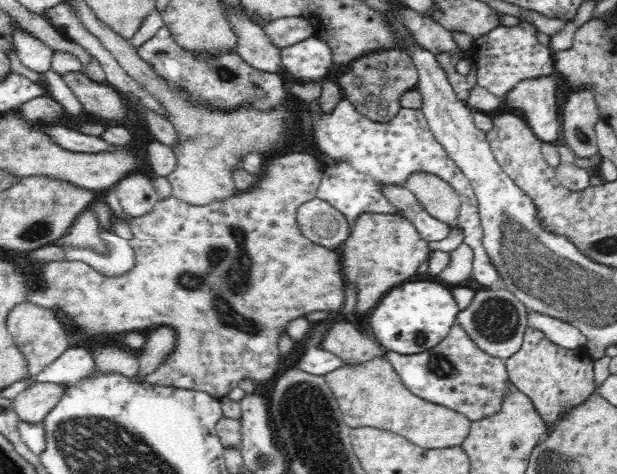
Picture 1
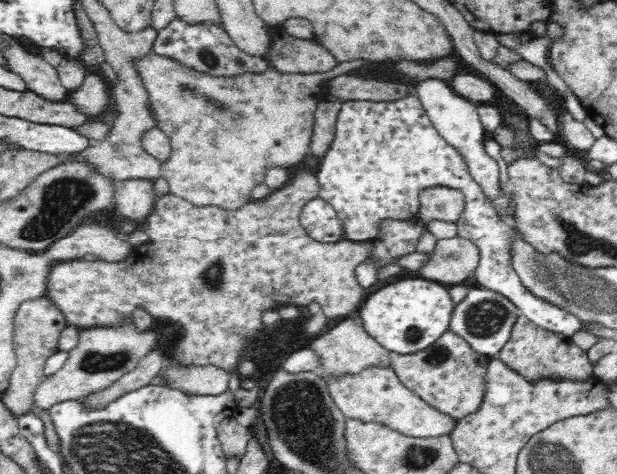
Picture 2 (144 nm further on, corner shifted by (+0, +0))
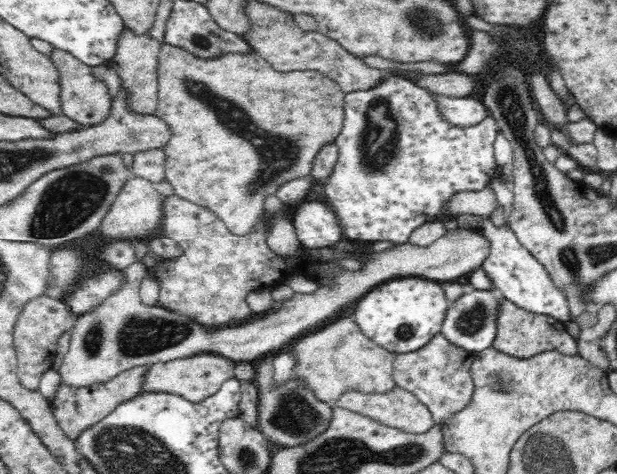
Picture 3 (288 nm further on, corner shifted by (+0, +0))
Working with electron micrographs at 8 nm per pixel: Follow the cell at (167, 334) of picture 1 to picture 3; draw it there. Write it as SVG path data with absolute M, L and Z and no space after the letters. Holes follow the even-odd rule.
M148 366L126 370L124 374L112 378L108 382L94 384L94 386L74 388L74 386L68 386L68 384L58 384L56 394L54 394L52 402L50 402L50 408L52 408L52 414L54 414L56 422L58 422L58 426L62 428L62 432L76 444L78 436L82 436L84 430L96 426L100 420L104 420L108 414L112 414L112 410L116 410L116 406L120 406L122 402L128 402L128 400L136 398L138 390L142 388L146 370L148 370Z

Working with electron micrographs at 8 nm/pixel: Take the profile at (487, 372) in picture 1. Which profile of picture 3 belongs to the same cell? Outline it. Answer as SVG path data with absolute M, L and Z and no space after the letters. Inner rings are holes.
M440 332L420 350L408 354L396 354L394 378L398 388L412 392L430 410L436 426L444 426L446 418L464 410L464 406L468 406L472 398L472 390L474 390L474 382L470 374L472 356L474 354L460 350L452 342L448 342Z

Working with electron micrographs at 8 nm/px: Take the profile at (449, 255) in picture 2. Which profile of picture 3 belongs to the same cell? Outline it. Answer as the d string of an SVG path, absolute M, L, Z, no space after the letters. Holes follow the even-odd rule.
M456 228L456 230L448 230L446 236L434 240L430 246L418 246L412 242L406 244L398 244L386 250L378 250L378 252L368 252L364 256L358 256L358 264L360 270L340 270L332 276L330 282L318 282L316 290L306 294L306 292L288 292L286 300L278 302L278 308L272 308L268 314L254 318L250 322L242 322L242 324L232 324L232 326L218 326L218 328L206 328L198 322L194 322L192 318L178 314L174 310L162 308L160 304L146 304L140 298L140 286L142 280L148 274L148 268L144 264L130 264L126 270L122 270L124 280L120 284L120 288L108 296L104 302L96 304L90 312L86 312L84 316L78 316L76 326L70 330L70 350L64 356L64 364L60 370L62 376L62 384L80 388L80 386L94 386L94 384L102 384L108 382L120 374L124 374L126 370L134 370L140 366L152 366L156 362L172 362L172 360L180 360L180 358L190 358L196 354L218 354L218 356L226 356L232 358L236 364L242 360L258 360L264 352L276 352L276 348L284 346L286 342L294 342L298 340L298 334L322 324L324 320L328 320L330 316L334 316L338 310L346 308L350 302L356 302L358 298L364 298L370 290L374 290L376 286L390 282L398 276L418 276L424 280L438 280L438 282L456 282L460 276L474 272L478 266L482 266L486 262L486 258L492 252L492 236L482 234L478 230L464 230L464 228Z

